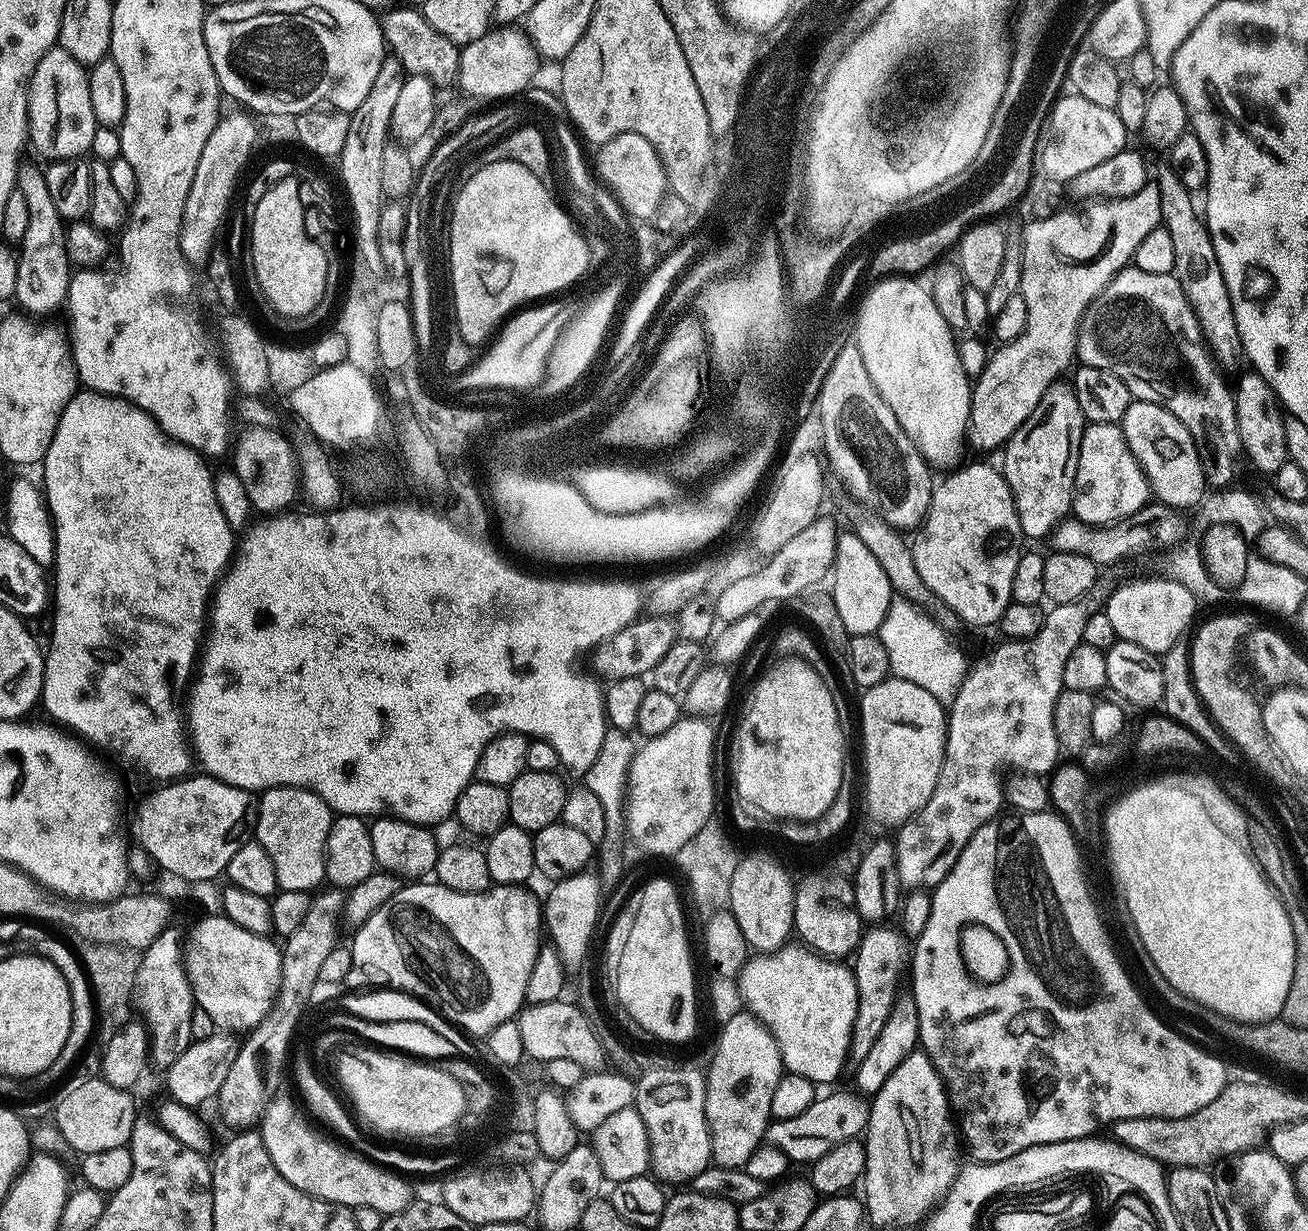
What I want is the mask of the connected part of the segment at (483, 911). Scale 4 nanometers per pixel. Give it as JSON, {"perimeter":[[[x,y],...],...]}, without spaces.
{"perimeter":[[[402,886],[402,887],[401,887],[401,888],[400,888],[400,889],[399,889],[399,890],[398,890],[398,894],[397,894],[397,895],[396,895],[396,896],[395,896],[395,897],[394,897],[394,898],[390,898],[390,902],[389,902],[389,903],[388,903],[388,904],[384,904],[384,905],[383,905],[383,906],[381,906],[381,908],[379,908],[379,909],[378,909],[378,910],[374,910],[374,912],[373,912],[373,913],[372,913],[372,914],[370,914],[370,918],[366,918],[366,920],[365,920],[365,922],[364,922],[364,924],[363,924],[363,925],[362,925],[362,926],[360,926],[360,927],[357,927],[357,928],[356,928],[356,929],[355,929],[355,932],[356,932],[356,937],[354,937],[354,938],[353,938],[353,940],[352,940],[352,941],[350,941],[350,947],[351,947],[351,950],[352,950],[352,957],[351,957],[351,958],[350,958],[350,968],[349,968],[349,970],[348,970],[348,978],[347,978],[347,983],[348,983],[348,984],[349,984],[349,985],[351,985],[351,984],[364,984],[364,985],[360,985],[360,986],[387,986],[387,987],[390,987],[390,988],[392,988],[392,989],[396,989],[396,990],[398,990],[398,991],[402,991],[402,992],[409,992],[409,993],[411,993],[411,994],[412,994],[412,995],[413,995],[413,996],[416,996],[416,997],[417,997],[417,999],[419,999],[419,1000],[423,1000],[423,1001],[424,1001],[424,1003],[425,1003],[425,1004],[428,1004],[428,1005],[429,1005],[429,1007],[431,1007],[431,1008],[432,1008],[432,1009],[436,1009],[436,1011],[438,1011],[438,1012],[439,1012],[439,1013],[440,1013],[440,1015],[441,1015],[441,1016],[443,1016],[443,1017],[444,1017],[444,1018],[445,1018],[445,1019],[446,1019],[446,1020],[448,1020],[448,1021],[449,1021],[449,1023],[451,1023],[451,1024],[452,1024],[452,1025],[455,1025],[455,1026],[459,1026],[459,1027],[460,1027],[460,1028],[461,1028],[461,1029],[463,1029],[463,1031],[464,1031],[464,1032],[465,1032],[465,1033],[468,1033],[468,1034],[471,1034],[471,1033],[470,1033],[470,1032],[480,1032],[480,1034],[486,1034],[486,1033],[488,1033],[488,1032],[489,1032],[489,1031],[490,1031],[490,1030],[494,1030],[494,1026],[498,1026],[498,1025],[499,1025],[499,1024],[501,1024],[501,1023],[502,1023],[502,1022],[506,1022],[506,1021],[507,1021],[507,1020],[508,1020],[508,1019],[509,1019],[509,1018],[512,1018],[512,1017],[515,1017],[515,1016],[516,1016],[516,1015],[517,1015],[517,1012],[518,1012],[518,1010],[520,1010],[520,1009],[523,1009],[523,1008],[524,1008],[524,1007],[525,1007],[525,1004],[526,1004],[526,1001],[525,1001],[525,998],[524,998],[524,984],[525,984],[525,983],[526,983],[526,982],[530,982],[530,970],[531,970],[531,969],[532,969],[532,962],[533,962],[533,959],[534,959],[534,953],[536,953],[536,952],[538,952],[538,951],[539,951],[539,948],[540,948],[540,942],[538,942],[538,928],[539,928],[539,932],[540,932],[540,927],[541,927],[541,924],[542,924],[542,908],[541,908],[541,905],[540,905],[540,904],[539,904],[539,903],[537,903],[537,904],[532,904],[532,900],[531,900],[531,898],[530,898],[530,897],[528,897],[528,896],[524,896],[524,891],[525,891],[525,889],[524,889],[524,888],[523,888],[523,887],[520,887],[520,886],[496,886],[496,887],[493,887],[493,888],[492,888],[492,889],[491,889],[491,892],[490,892],[490,894],[481,894],[481,895],[479,895],[479,896],[462,896],[462,895],[460,895],[460,892],[459,892],[459,891],[458,891],[458,890],[450,890],[450,889],[449,889],[449,888],[442,888],[442,887],[439,887],[439,886],[433,886],[433,888],[408,888],[408,886]]]}

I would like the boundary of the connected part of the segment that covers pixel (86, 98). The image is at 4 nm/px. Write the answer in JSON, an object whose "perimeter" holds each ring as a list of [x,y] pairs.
{"perimeter":[[[62,47],[52,48],[38,62],[28,88],[28,129],[31,147],[36,147],[49,161],[74,160],[83,157],[94,142],[94,130],[98,127],[94,118],[94,102],[90,102],[89,69],[79,64]]]}

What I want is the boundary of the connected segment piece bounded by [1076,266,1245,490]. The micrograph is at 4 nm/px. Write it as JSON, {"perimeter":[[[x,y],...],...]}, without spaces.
{"perimeter":[[[1135,266],[1122,269],[1100,291],[1100,297],[1089,306],[1080,320],[1076,354],[1083,366],[1094,366],[1098,370],[1110,370],[1110,374],[1118,374],[1118,378],[1126,382],[1132,397],[1154,402],[1170,410],[1170,414],[1174,414],[1174,418],[1178,418],[1178,422],[1190,430],[1190,438],[1194,438],[1194,446],[1202,462],[1202,474],[1209,489],[1227,489],[1237,483],[1235,480],[1240,472],[1240,460],[1242,464],[1245,455],[1242,438],[1238,434],[1236,398],[1216,365],[1219,364],[1217,357],[1212,355],[1198,318],[1175,275],[1150,274]]]}

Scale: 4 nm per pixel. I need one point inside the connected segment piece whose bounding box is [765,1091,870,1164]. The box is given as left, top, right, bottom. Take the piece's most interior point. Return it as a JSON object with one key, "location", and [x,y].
{"location":[840,1116]}

